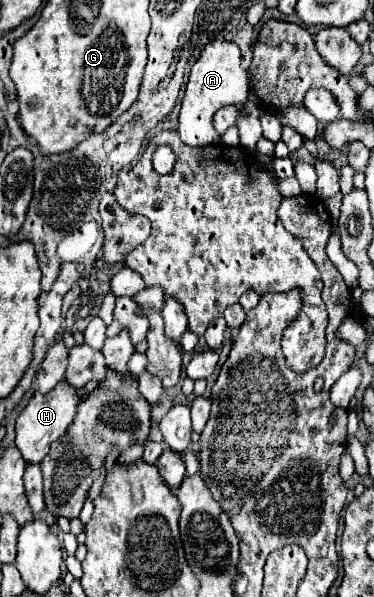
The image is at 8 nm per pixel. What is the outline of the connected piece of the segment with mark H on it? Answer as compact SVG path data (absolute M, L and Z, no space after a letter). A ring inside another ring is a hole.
M62 379L62 383L58 383L58 387L54 387L54 391L48 391L46 395L38 391L32 395L26 409L16 421L16 447L20 449L26 463L40 463L48 455L50 445L68 431L70 423L74 423L78 401L82 399L76 393L76 387L70 385L66 379Z

